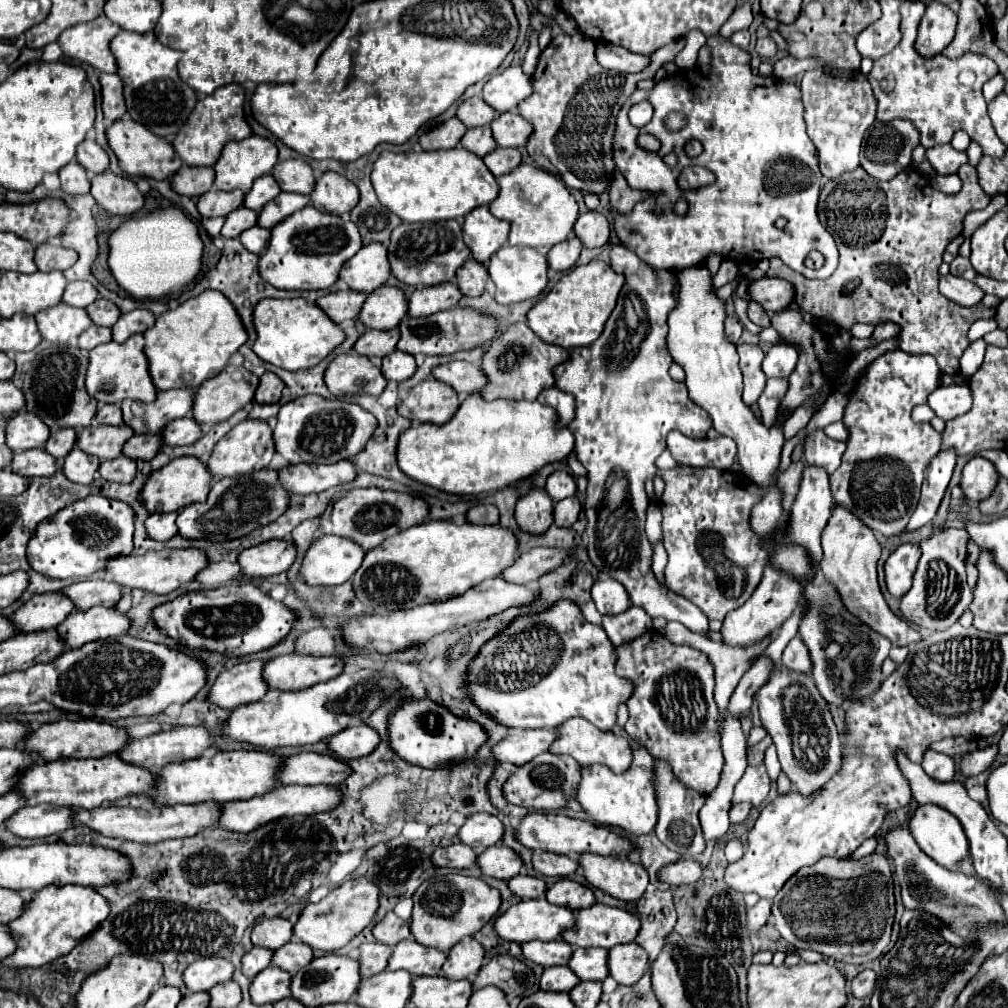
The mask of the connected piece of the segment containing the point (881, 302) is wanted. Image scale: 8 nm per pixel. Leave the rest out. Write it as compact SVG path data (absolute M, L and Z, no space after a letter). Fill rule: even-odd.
M962 165L962 167L958 169L957 174L958 177L962 179L962 189L960 189L960 193L954 193L954 195L946 195L946 193L942 193L942 191L936 191L928 181L922 181L922 175L920 175L918 171L914 171L912 167L908 167L906 171L900 171L894 179L890 179L890 181L886 181L886 183L882 183L882 181L878 181L878 179L874 179L874 177L870 177L870 175L866 175L866 171L862 171L862 167L858 167L858 169L854 169L854 171L846 173L846 175L840 175L838 179L828 181L828 183L824 185L824 189L820 191L818 215L820 215L822 225L824 225L824 227L830 231L830 235L834 237L834 241L836 241L836 245L838 245L838 251L840 251L840 263L838 263L834 275L830 275L830 277L824 279L824 281L818 281L818 279L812 281L812 279L806 279L804 275L798 275L796 271L790 271L780 259L772 259L772 261L770 261L770 269L768 269L766 275L768 275L768 277L780 277L780 279L786 279L788 283L792 283L794 291L796 291L796 303L800 305L802 311L808 311L808 313L812 313L814 317L832 319L832 321L836 321L842 329L850 329L854 323L870 323L870 325L876 325L876 323L880 323L882 319L890 319L890 321L900 323L900 325L902 325L902 331L900 331L900 349L902 349L902 351L906 351L906 353L928 353L928 355L934 355L934 357L936 357L936 363L938 363L938 367L940 367L942 373L956 375L958 369L960 369L958 361L960 361L964 350L970 345L969 340L966 339L966 333L968 333L970 325L972 325L974 321L978 321L978 319L994 319L994 317L996 317L996 307L984 307L982 303L978 303L978 305L974 305L974 307L962 307L962 305L952 303L950 299L946 299L946 297L940 295L940 291L938 291L938 267L942 265L942 255L944 255L946 245L948 245L958 233L962 233L962 221L964 221L966 213L984 209L984 207L990 203L990 197L988 197L988 195L982 191L982 187L978 185L978 175L976 175L976 169L974 169L972 165Z

